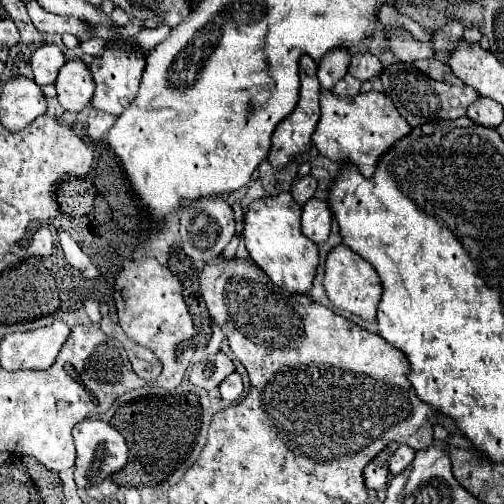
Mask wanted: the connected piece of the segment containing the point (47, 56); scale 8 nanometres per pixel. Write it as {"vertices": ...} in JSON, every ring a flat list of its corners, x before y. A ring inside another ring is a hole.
{"vertices":[[42,45,32,53,30,65,34,73,34,81,42,87,56,81,60,67,66,63,58,45]]}

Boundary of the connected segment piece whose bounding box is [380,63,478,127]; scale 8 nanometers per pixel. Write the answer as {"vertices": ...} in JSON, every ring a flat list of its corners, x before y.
{"vertices":[[394,63,394,65,386,67,382,71,380,79,382,79,386,95,392,99,398,113,408,121,410,127,418,127,426,121,430,121,432,117,458,119,466,113,466,107,478,99,478,93,472,87,466,87,466,85,454,87,448,83,434,81,434,79,418,73,418,69,414,69,412,65,406,65,406,63]]}

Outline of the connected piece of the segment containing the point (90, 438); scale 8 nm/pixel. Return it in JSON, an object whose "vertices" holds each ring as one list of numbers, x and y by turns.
{"vertices":[[84,419,74,425,74,445,76,445,76,473,74,481,80,489,88,489,92,485,102,483,108,475,124,469,128,463,128,447,124,437,106,421,100,419]]}

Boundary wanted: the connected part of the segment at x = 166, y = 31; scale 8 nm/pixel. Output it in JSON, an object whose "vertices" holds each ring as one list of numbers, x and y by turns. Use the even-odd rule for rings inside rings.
{"vertices":[[158,25,158,27,152,27,152,29,144,29,140,31,136,37,134,37,134,45,140,49,140,51,146,51,146,49,152,49,154,45,162,43,168,35,170,35,170,27,168,25]]}

